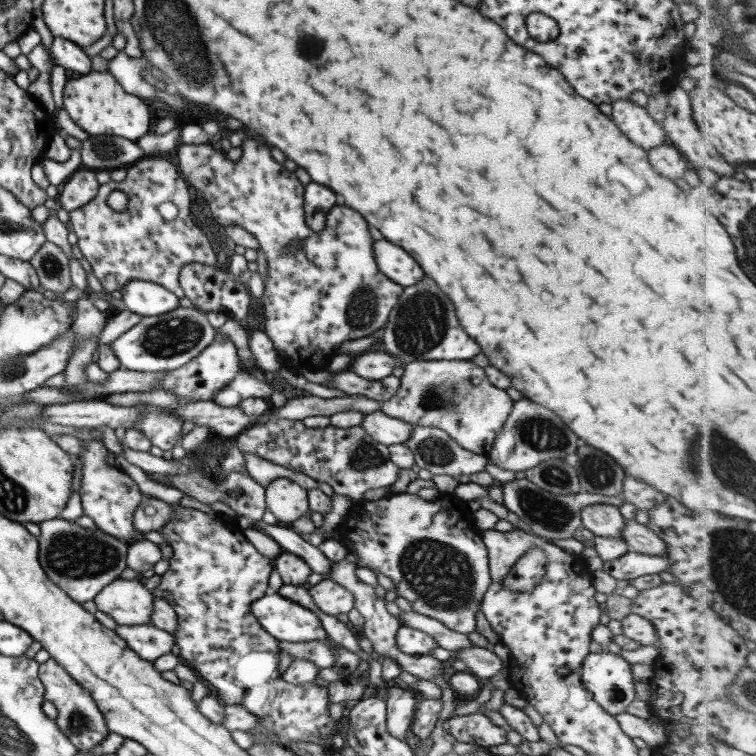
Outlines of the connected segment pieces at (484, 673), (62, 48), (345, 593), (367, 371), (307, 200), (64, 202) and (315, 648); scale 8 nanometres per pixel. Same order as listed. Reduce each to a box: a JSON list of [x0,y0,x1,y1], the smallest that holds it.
[[456,646,502,680],[51,37,93,75],[309,579,356,616],[346,351,398,380],[304,181,336,232],[56,167,99,212],[280,640,336,668]]

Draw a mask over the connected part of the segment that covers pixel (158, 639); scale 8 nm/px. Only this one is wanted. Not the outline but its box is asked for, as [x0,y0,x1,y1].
[115,622,177,662]

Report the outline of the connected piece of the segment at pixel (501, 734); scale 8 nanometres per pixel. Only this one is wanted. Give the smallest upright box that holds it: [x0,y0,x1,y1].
[444,712,508,748]

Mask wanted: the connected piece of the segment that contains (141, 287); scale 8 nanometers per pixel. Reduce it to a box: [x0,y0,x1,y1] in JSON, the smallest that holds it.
[121,280,179,317]

